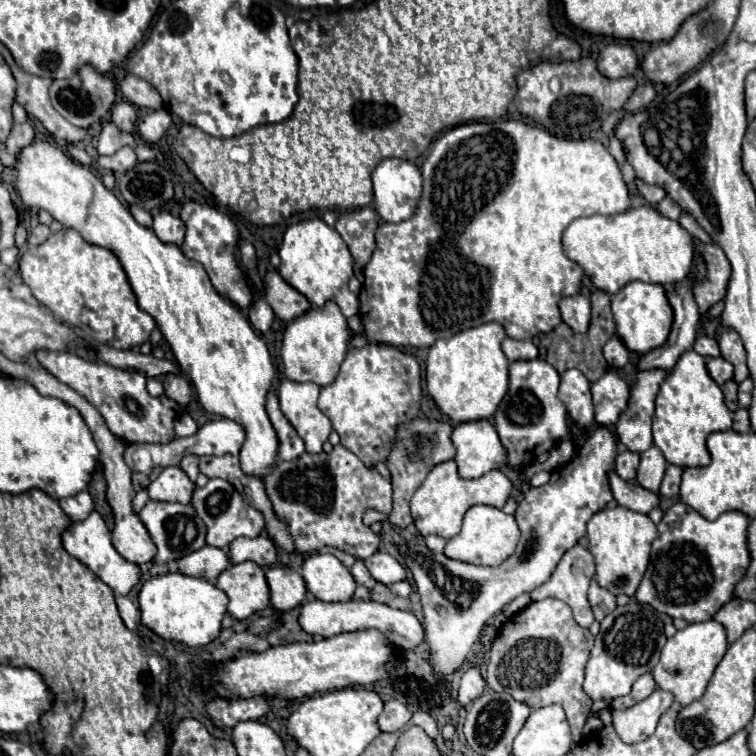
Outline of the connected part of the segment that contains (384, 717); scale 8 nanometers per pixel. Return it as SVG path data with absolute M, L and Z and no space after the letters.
M390 699L384 703L384 711L378 719L378 725L382 731L392 733L392 731L402 729L410 721L410 717L412 717L412 713L408 711L408 707L404 703L400 703L398 699Z

